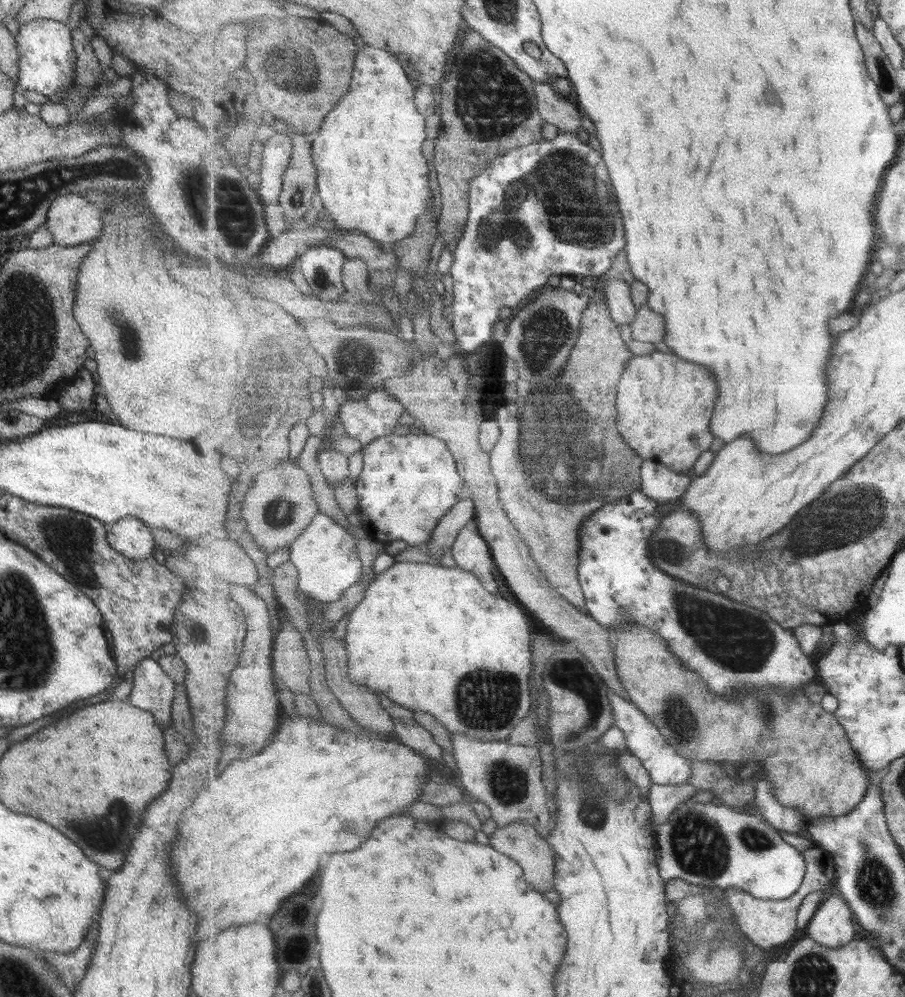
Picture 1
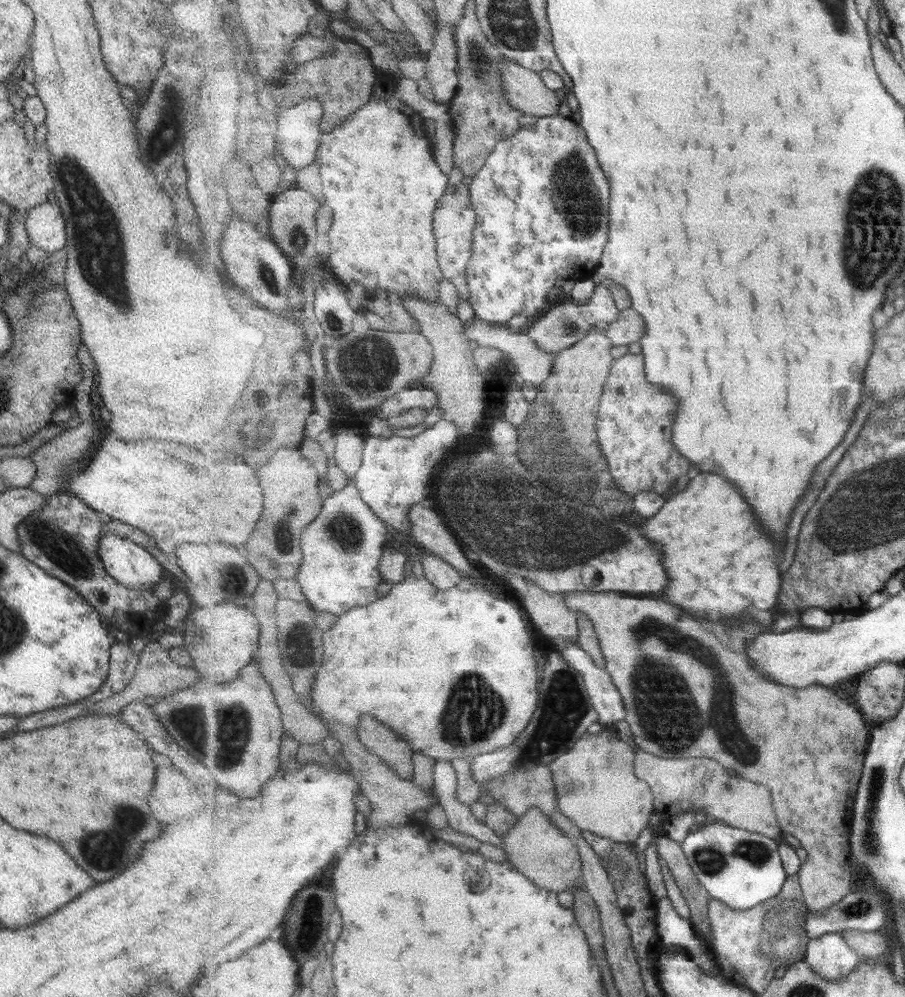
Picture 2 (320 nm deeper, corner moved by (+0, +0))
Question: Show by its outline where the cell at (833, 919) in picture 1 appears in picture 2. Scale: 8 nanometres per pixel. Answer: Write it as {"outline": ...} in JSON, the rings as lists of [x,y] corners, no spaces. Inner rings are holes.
{"outline":[[[840,932],[827,933],[808,941],[802,959],[827,980],[849,976],[863,961]]]}

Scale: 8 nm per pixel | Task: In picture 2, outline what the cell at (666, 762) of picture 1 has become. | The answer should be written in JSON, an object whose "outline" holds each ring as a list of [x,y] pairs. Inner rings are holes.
{"outline":[[[573,639],[561,640],[559,648],[568,663],[582,674],[585,687],[592,696],[593,707],[600,715],[599,723],[604,727],[621,720],[626,721],[627,709],[623,696],[612,682],[609,671],[597,666],[590,654]]]}

